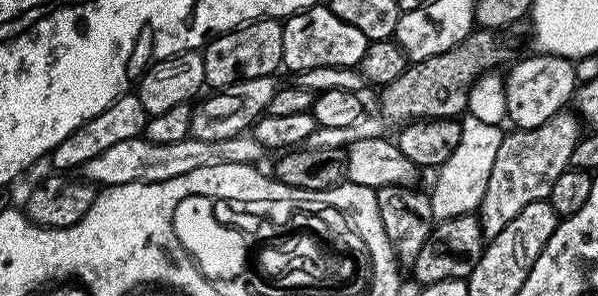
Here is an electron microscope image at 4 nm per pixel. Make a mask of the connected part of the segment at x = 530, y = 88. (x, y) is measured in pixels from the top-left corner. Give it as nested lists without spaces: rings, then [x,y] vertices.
[[[532,52],[529,58],[511,63],[512,71],[504,78],[504,95],[506,96],[506,118],[513,127],[529,130],[546,124],[550,116],[561,113],[564,106],[573,101],[576,93],[576,67],[573,59]]]

